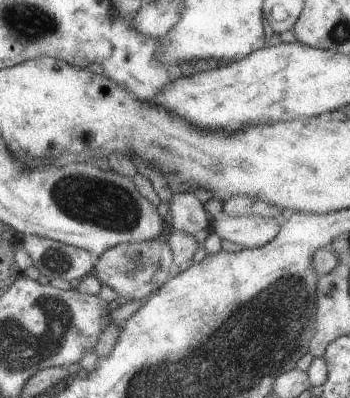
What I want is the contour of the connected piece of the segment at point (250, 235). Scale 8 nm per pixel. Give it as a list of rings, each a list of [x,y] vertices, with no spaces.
[[[219,215],[212,220],[211,231],[245,248],[258,248],[277,237],[281,226],[276,218],[263,216]]]

